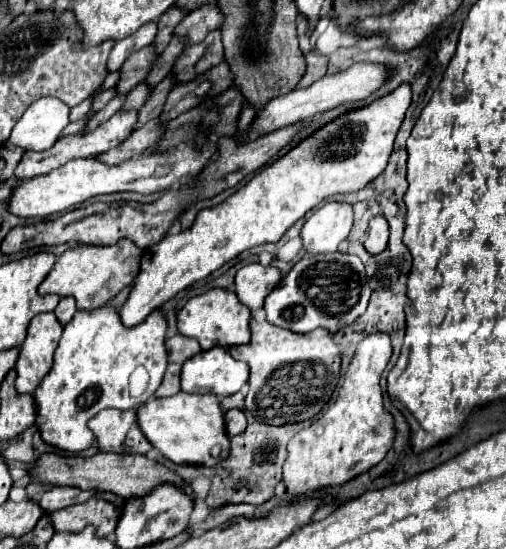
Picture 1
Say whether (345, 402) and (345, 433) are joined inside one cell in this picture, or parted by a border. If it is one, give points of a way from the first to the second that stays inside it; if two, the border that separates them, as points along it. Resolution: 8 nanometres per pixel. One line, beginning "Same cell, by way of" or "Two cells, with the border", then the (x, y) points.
Same cell, by way of (338, 415)

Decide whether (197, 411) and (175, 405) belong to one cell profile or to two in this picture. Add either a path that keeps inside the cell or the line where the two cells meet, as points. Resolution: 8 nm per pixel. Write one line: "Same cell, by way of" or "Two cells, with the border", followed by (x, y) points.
Same cell, by way of (178, 408)

